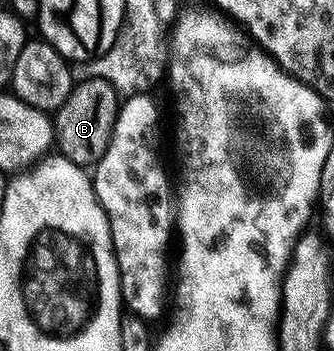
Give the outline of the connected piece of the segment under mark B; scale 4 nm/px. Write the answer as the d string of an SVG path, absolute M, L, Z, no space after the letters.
M89 77L72 88L71 94L53 114L53 141L58 152L68 157L74 165L94 166L109 147L111 132L119 114L120 94L105 79Z

